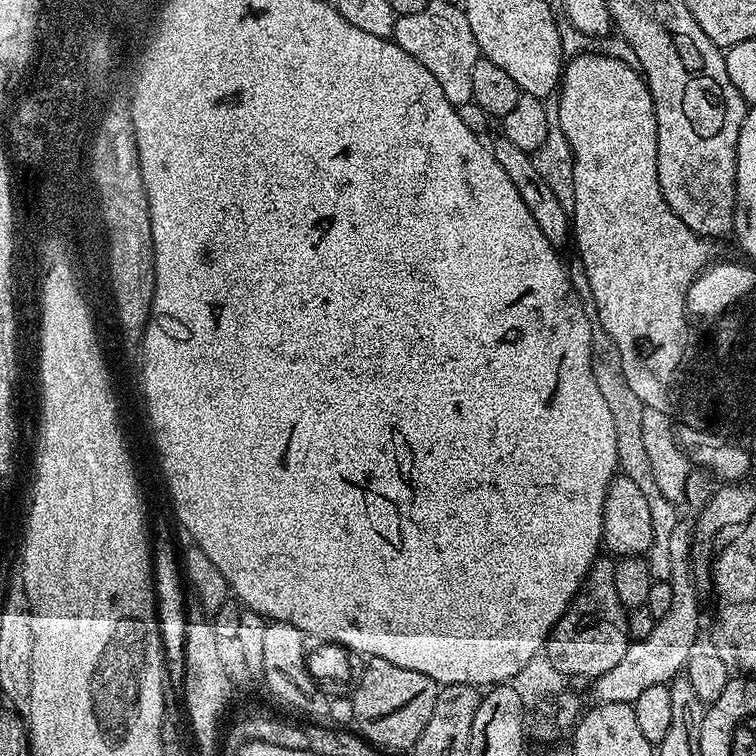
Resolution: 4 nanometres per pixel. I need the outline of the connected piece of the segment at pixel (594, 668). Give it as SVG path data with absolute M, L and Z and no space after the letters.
M597 558L592 564L572 605L548 634L546 655L549 665L567 678L581 676L588 682L595 681L626 655L630 643L628 612L618 598L618 590L614 590L616 565L611 559L604 559Z

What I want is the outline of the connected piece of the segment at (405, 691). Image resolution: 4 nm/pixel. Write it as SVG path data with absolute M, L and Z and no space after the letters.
M377 656L371 657L367 661L368 664L363 665L362 671L359 673L358 679L356 681L356 689L352 691L351 700L354 706L354 728L359 735L363 736L369 744L383 748L385 750L391 750L400 752L403 750L411 750L413 746L418 742L418 738L422 734L422 730L426 730L426 722L430 722L430 714L434 714L434 702L438 702L438 694L441 690L441 685L434 682L434 678L426 678L426 674L418 674L418 670L406 670L406 666L394 666L394 662L386 662L386 658L378 658Z

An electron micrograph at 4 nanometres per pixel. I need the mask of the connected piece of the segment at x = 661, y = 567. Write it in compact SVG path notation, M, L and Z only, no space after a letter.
M588 310L585 311L586 319L591 322L591 369L594 372L594 380L601 391L602 398L606 401L606 406L613 415L614 432L618 449L617 467L628 478L637 483L641 493L645 496L645 501L649 505L650 522L653 523L654 538L652 545L648 548L646 559L650 566L650 574L653 581L669 581L672 577L670 561L670 539L674 532L674 526L679 524L680 516L676 509L677 505L662 496L656 482L650 472L650 464L643 445L642 437L642 412L644 403L630 386L628 386L626 374L622 369L622 358L618 358L618 346L613 339L606 334L601 322L592 323L592 316Z

